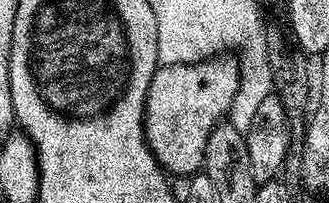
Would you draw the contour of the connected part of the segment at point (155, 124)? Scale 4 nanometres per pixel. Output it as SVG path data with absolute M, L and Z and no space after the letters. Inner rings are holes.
M221 53L212 59L207 59L199 63L166 63L158 66L157 72L151 77L151 89L149 90L149 96L145 102L145 140L149 142L149 147L153 151L154 157L157 158L158 163L170 176L173 177L188 177L190 175L196 175L202 170L205 162L205 150L207 149L207 137L211 137L213 128L218 123L222 122L226 118L225 115L236 104L237 90L241 87L241 68L236 58L232 59L232 54Z

